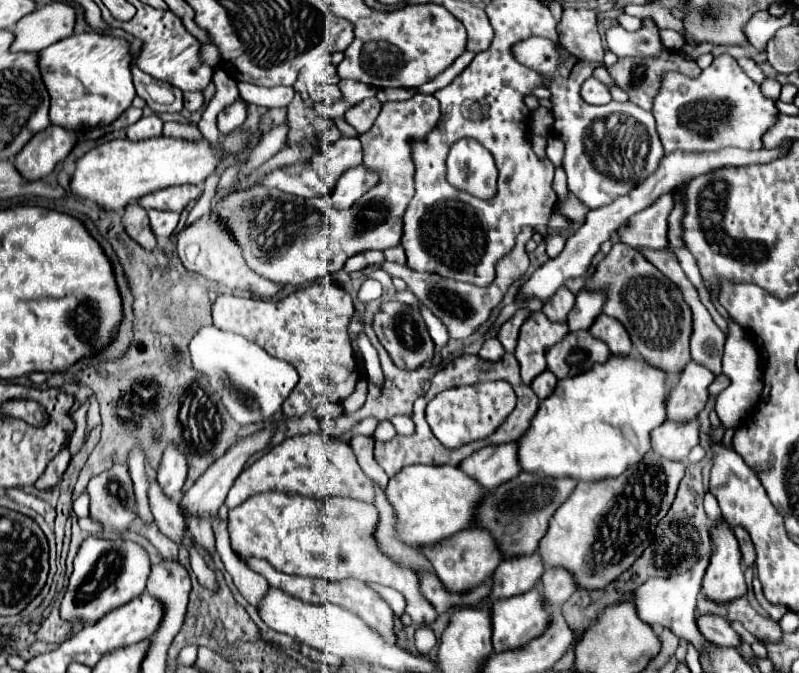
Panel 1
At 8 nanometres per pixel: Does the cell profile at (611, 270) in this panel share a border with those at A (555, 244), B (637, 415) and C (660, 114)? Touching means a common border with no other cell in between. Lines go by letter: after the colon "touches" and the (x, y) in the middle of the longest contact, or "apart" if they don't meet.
A: apart
B: touches (648, 363)
C: apart

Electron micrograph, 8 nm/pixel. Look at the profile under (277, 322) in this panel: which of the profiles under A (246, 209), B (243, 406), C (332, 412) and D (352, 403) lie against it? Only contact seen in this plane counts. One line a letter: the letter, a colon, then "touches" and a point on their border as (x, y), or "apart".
A: touches (311, 282)
B: touches (268, 354)
C: touches (327, 401)
D: touches (354, 388)

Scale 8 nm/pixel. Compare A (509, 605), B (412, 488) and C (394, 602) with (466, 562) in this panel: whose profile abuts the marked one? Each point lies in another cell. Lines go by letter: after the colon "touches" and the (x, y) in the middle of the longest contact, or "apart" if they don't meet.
A: apart
B: touches (445, 538)
C: apart

